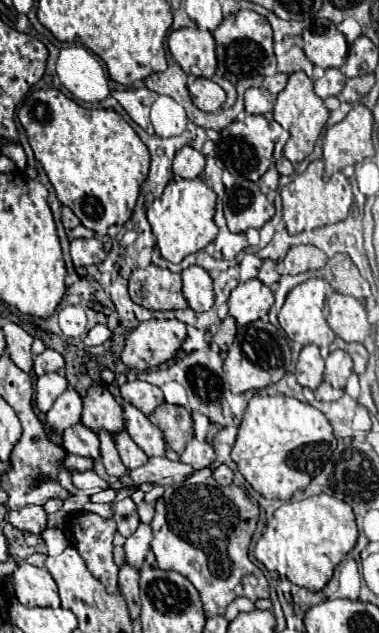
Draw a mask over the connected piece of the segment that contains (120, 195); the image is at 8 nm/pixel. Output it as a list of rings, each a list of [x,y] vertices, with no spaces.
[[[38,89],[38,91],[30,91],[24,97],[18,111],[18,119],[26,129],[34,157],[40,161],[52,187],[56,189],[58,201],[70,207],[82,225],[94,229],[102,237],[106,235],[110,225],[122,225],[130,219],[134,211],[134,203],[138,199],[140,183],[148,175],[150,153],[146,145],[140,141],[140,137],[136,135],[136,131],[122,119],[122,115],[118,115],[112,109],[82,107],[72,99],[68,99],[58,89]]]

